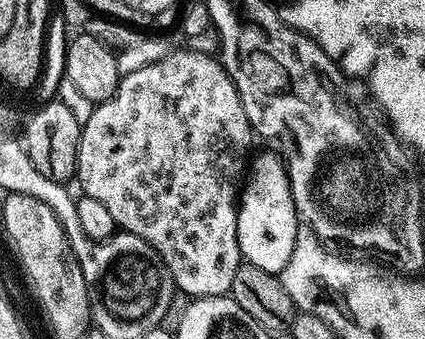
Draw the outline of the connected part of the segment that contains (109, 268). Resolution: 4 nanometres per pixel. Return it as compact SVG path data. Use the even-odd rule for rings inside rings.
M75 228L68 231L67 239L81 264L81 272L87 277L92 299L99 301L100 298L104 308L113 317L131 322L134 318L145 317L150 310L155 310L159 318L166 316L171 306L171 293L176 293L177 287L161 256L144 238L116 232L110 238L98 242ZM110 274L119 282L127 281L127 286L107 286Z

